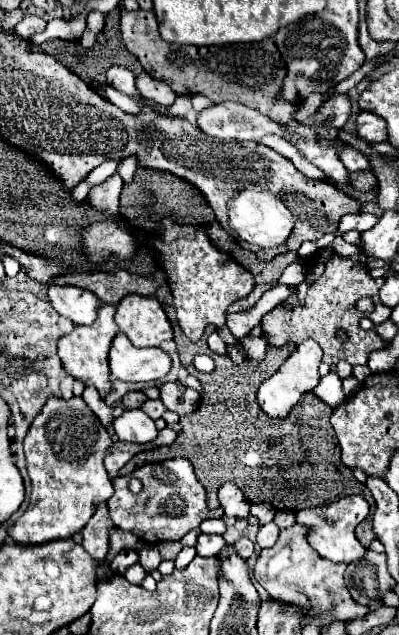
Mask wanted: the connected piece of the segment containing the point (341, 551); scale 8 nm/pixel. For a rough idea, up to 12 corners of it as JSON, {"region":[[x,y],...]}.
{"region":[[358,494],[326,508],[300,510],[312,548],[350,564],[366,548],[354,528],[370,506]]}

